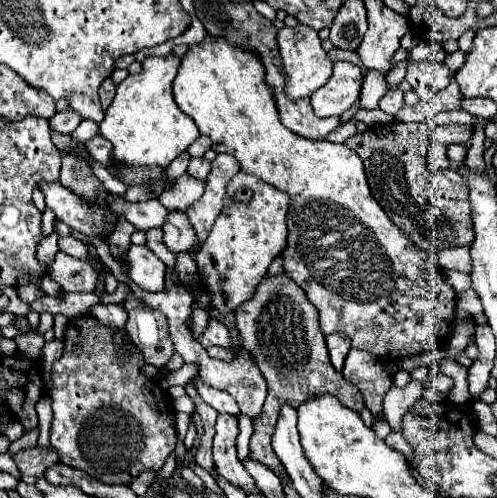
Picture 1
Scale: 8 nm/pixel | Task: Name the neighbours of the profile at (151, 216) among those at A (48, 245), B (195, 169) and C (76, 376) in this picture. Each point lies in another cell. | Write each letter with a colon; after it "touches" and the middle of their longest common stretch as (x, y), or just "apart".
A: apart
B: apart
C: apart

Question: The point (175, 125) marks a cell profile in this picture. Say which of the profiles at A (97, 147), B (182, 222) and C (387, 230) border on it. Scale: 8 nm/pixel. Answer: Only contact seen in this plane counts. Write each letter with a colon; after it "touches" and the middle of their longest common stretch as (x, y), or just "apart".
A: touches (110, 147)
B: apart
C: touches (177, 104)

